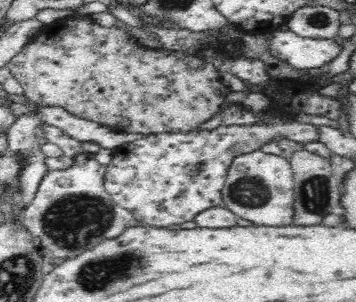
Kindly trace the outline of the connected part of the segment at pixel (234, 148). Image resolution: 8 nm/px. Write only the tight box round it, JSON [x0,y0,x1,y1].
[104,110,319,229]

